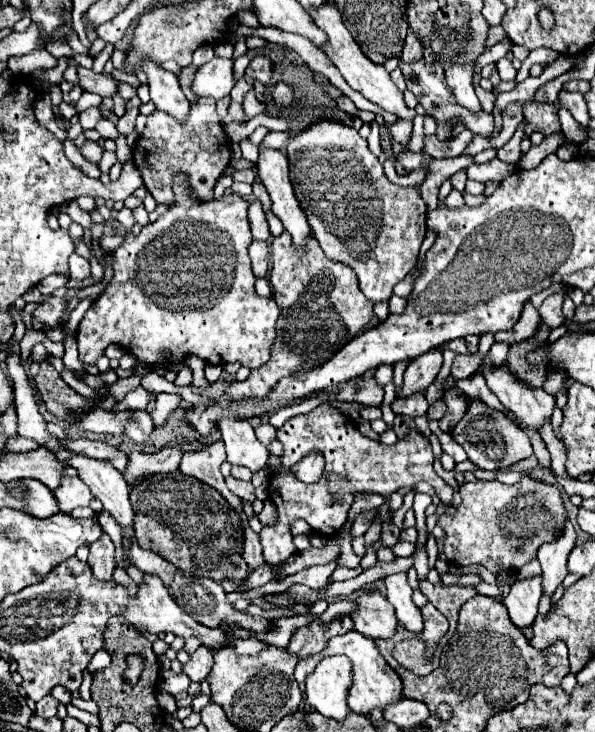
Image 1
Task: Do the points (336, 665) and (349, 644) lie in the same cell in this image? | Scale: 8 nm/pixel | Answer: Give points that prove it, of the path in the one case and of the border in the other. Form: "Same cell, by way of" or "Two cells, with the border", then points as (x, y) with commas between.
Two cells, with the border (303, 686), (305, 678), (313, 673), (315, 667), (323, 658), (345, 655), (351, 661), (352, 670), (352, 684), (350, 691), (347, 692), (347, 704)

